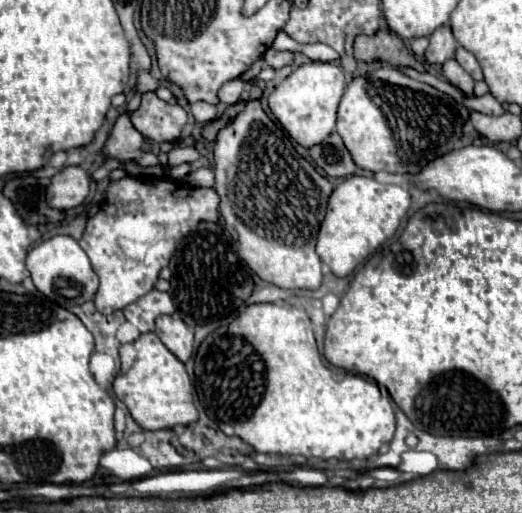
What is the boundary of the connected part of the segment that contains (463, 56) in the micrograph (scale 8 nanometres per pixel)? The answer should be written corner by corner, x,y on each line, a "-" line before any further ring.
458,46
458,50
456,50
456,60
458,60
458,64
460,64
460,66
462,66
474,80
482,80
480,64
478,64
478,60
474,58
472,52
468,52
466,48

